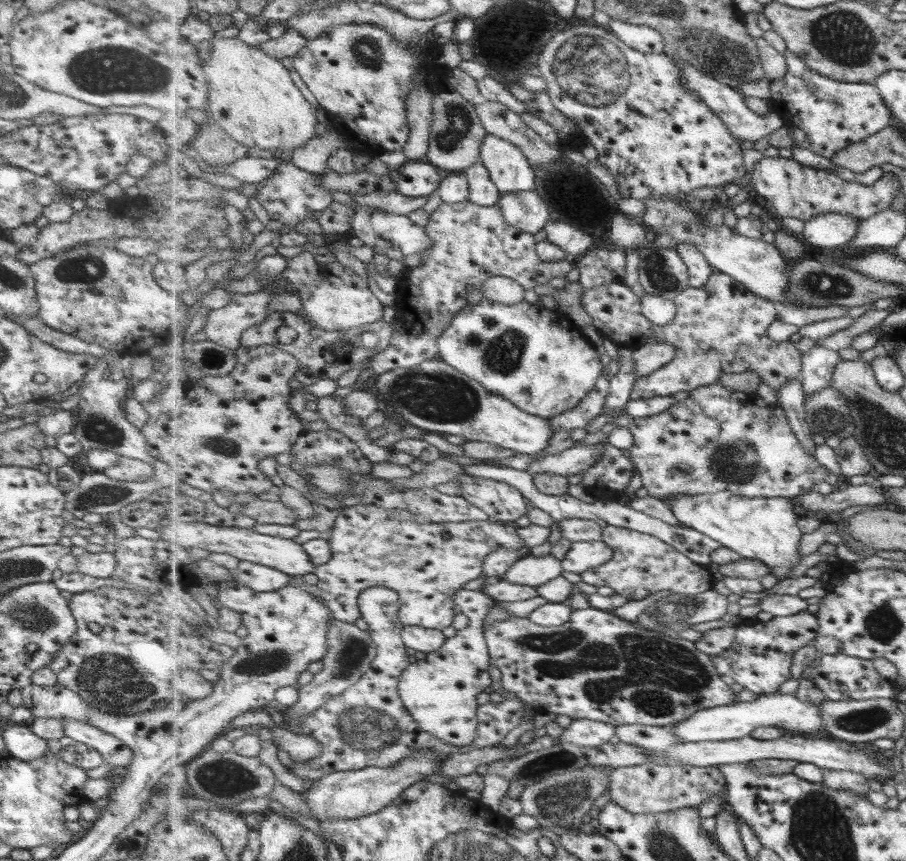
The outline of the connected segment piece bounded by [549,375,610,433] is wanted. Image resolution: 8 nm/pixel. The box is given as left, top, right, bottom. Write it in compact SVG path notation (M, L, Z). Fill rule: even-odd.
M601 375L600 380L596 382L596 386L588 394L588 398L581 402L576 409L549 419L549 423L553 424L552 428L554 428L555 433L562 430L572 431L576 428L585 428L589 422L593 422L593 418L603 414L610 393L610 378L607 375Z

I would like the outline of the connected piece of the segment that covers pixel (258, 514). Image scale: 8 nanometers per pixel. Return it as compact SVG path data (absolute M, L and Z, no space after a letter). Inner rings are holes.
M255 497L250 503L242 505L242 513L256 518L261 524L296 525L298 514L283 502L260 500Z

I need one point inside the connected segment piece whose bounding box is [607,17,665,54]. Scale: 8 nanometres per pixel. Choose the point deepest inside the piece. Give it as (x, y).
(645, 38)

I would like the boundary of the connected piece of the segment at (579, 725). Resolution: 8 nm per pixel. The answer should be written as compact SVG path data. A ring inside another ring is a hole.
M572 719L560 738L555 738L559 743L573 743L576 746L601 747L616 735L616 726L608 722L589 719Z

